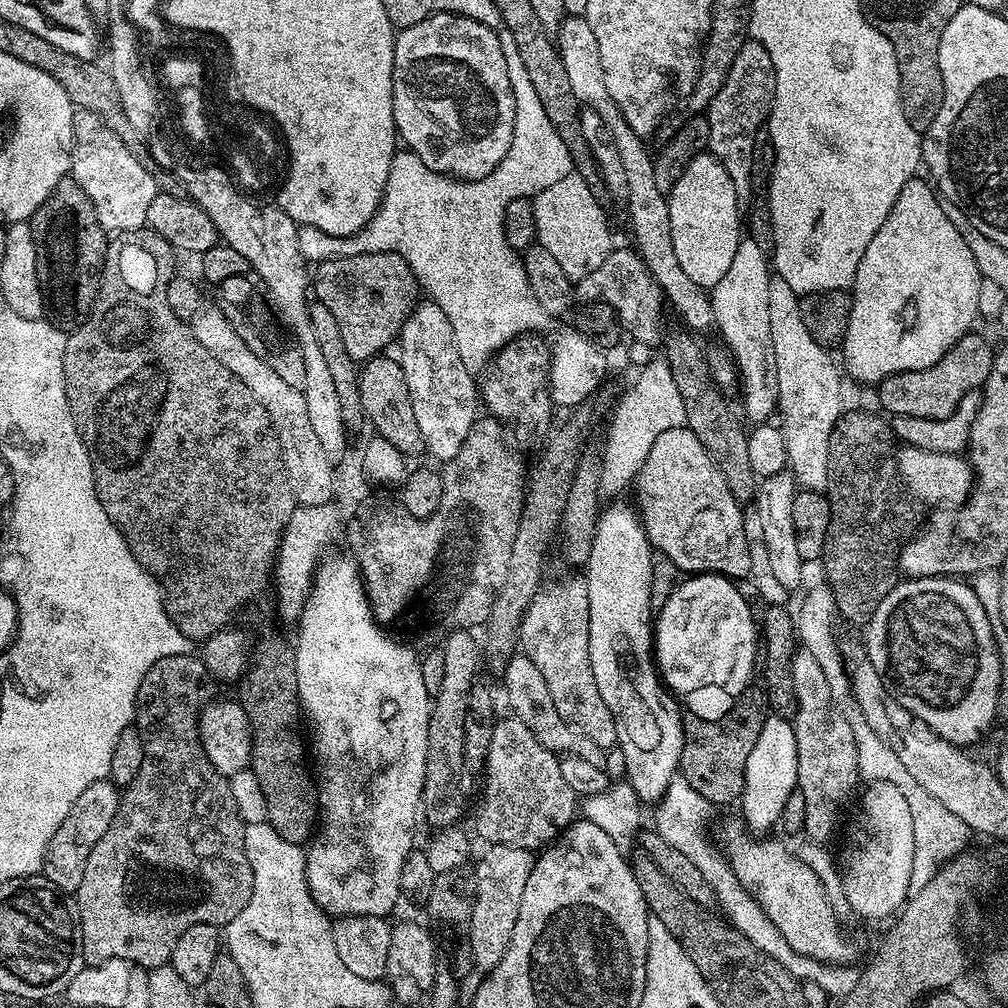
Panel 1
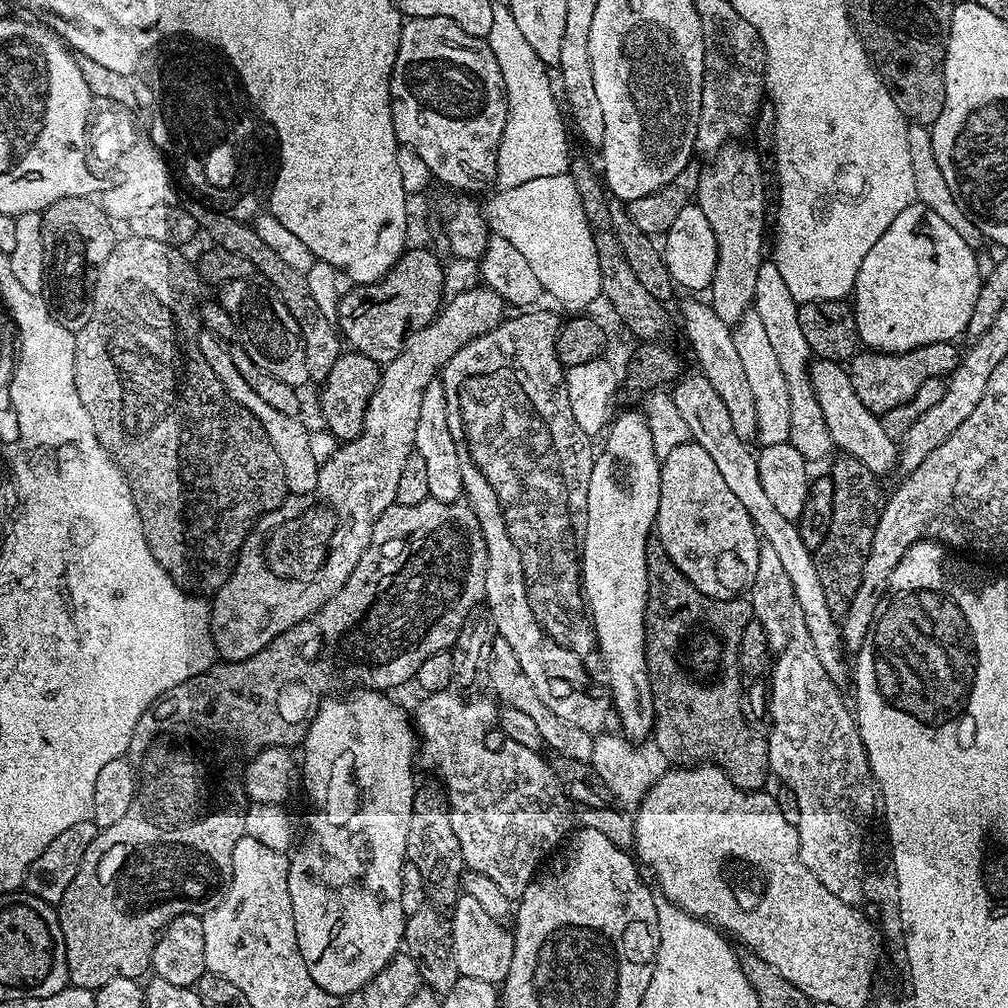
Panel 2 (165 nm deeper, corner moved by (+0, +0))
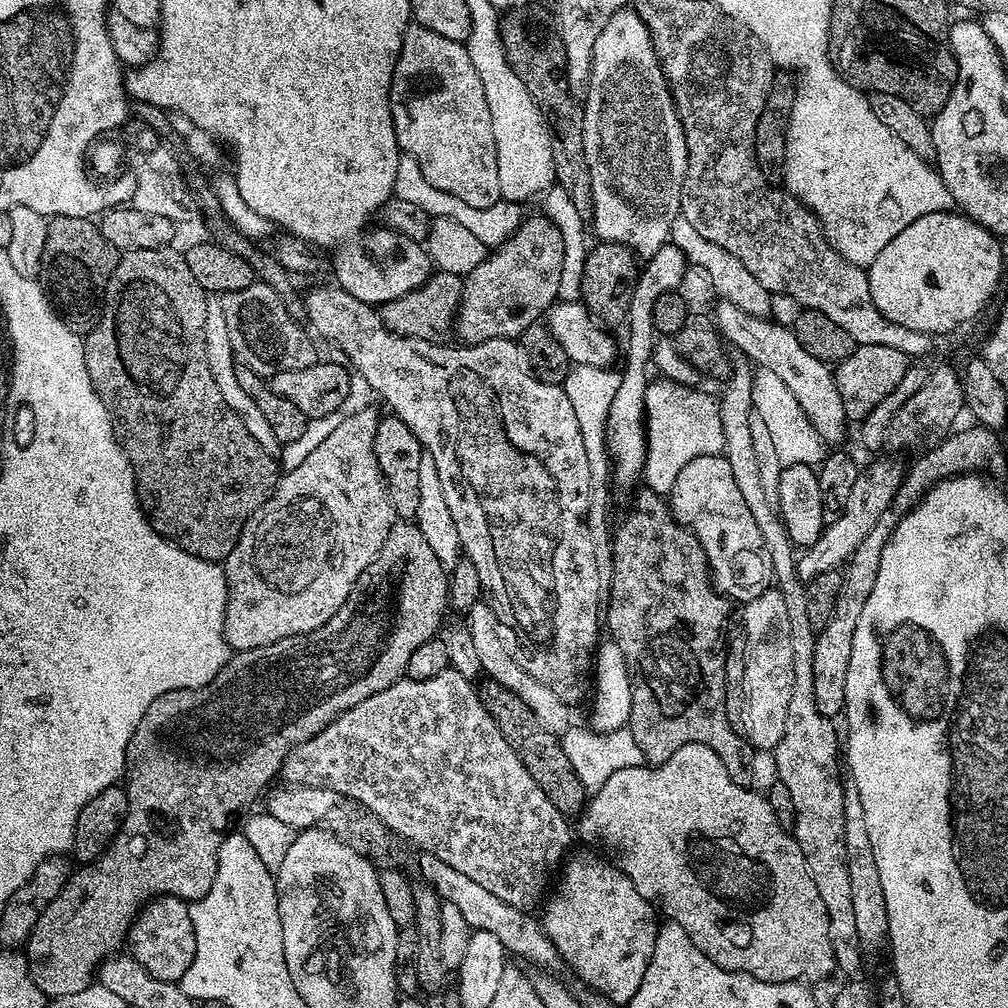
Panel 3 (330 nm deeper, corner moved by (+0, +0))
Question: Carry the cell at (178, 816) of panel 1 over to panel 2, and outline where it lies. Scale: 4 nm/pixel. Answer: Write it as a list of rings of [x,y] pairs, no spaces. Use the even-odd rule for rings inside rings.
[[[431,498],[423,500],[420,504],[415,504],[414,506],[406,506],[405,504],[391,504],[384,513],[381,514],[374,523],[372,523],[372,537],[370,542],[366,546],[366,550],[362,554],[362,558],[358,562],[358,566],[354,566],[354,570],[350,574],[350,578],[346,578],[346,582],[340,590],[338,590],[333,596],[324,603],[319,610],[317,610],[314,615],[310,618],[306,618],[302,622],[298,622],[290,630],[286,630],[282,634],[278,634],[278,638],[274,638],[269,644],[266,645],[262,650],[258,650],[258,654],[254,654],[250,658],[245,660],[230,660],[227,662],[217,662],[212,665],[208,671],[198,674],[194,678],[190,678],[186,682],[182,682],[178,686],[174,686],[170,691],[163,692],[160,697],[152,701],[152,705],[145,710],[144,713],[138,718],[138,722],[134,726],[134,734],[130,738],[128,743],[128,750],[126,753],[126,759],[132,766],[133,772],[136,773],[136,793],[134,798],[130,802],[129,808],[126,809],[126,814],[122,814],[122,818],[118,818],[118,822],[114,822],[114,826],[109,828],[101,828],[97,836],[90,846],[87,846],[85,854],[82,855],[81,865],[78,866],[77,873],[74,874],[74,880],[70,882],[70,886],[66,887],[66,892],[58,903],[58,911],[60,914],[60,925],[62,926],[62,938],[66,942],[66,966],[68,967],[68,982],[73,988],[90,988],[97,989],[101,988],[106,982],[110,982],[110,978],[140,978],[143,977],[143,972],[149,971],[150,965],[152,963],[152,951],[156,945],[156,939],[159,938],[160,932],[166,925],[169,924],[176,916],[181,916],[182,914],[190,914],[191,912],[197,914],[203,914],[208,911],[209,908],[213,907],[221,899],[222,893],[225,891],[226,885],[229,880],[232,879],[232,867],[234,866],[234,846],[238,846],[238,842],[244,836],[244,808],[238,806],[238,808],[232,808],[232,803],[236,800],[236,792],[238,796],[238,788],[232,784],[228,784],[228,776],[224,773],[224,759],[227,756],[232,756],[235,752],[248,752],[247,754],[255,754],[260,751],[261,748],[275,748],[277,746],[292,746],[292,743],[299,741],[302,736],[302,729],[307,725],[308,721],[316,715],[317,708],[320,707],[322,701],[329,694],[335,693],[337,690],[343,689],[345,686],[359,686],[362,688],[375,688],[377,690],[392,690],[388,688],[396,688],[399,684],[404,684],[413,679],[418,670],[418,666],[422,666],[422,662],[426,662],[426,658],[430,658],[430,654],[438,654],[439,652],[446,652],[451,649],[452,644],[455,639],[458,638],[460,627],[466,622],[469,615],[471,615],[474,609],[477,607],[476,604],[485,599],[484,591],[486,590],[486,562],[488,561],[488,555],[486,554],[486,542],[484,541],[484,535],[480,529],[480,523],[476,517],[476,512],[472,509],[471,504],[467,502],[455,502],[452,504],[443,504],[440,500],[433,500]]]

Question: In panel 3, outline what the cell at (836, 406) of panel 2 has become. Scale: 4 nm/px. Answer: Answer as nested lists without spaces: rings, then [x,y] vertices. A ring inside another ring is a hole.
[[[719,299],[716,304],[714,319],[725,341],[729,345],[734,344],[736,350],[741,355],[747,356],[757,367],[773,371],[782,382],[786,383],[825,443],[840,441],[848,426],[848,419],[833,369],[824,360],[815,358],[804,349],[791,327],[767,317],[746,314],[740,307],[734,306],[731,300]]]

